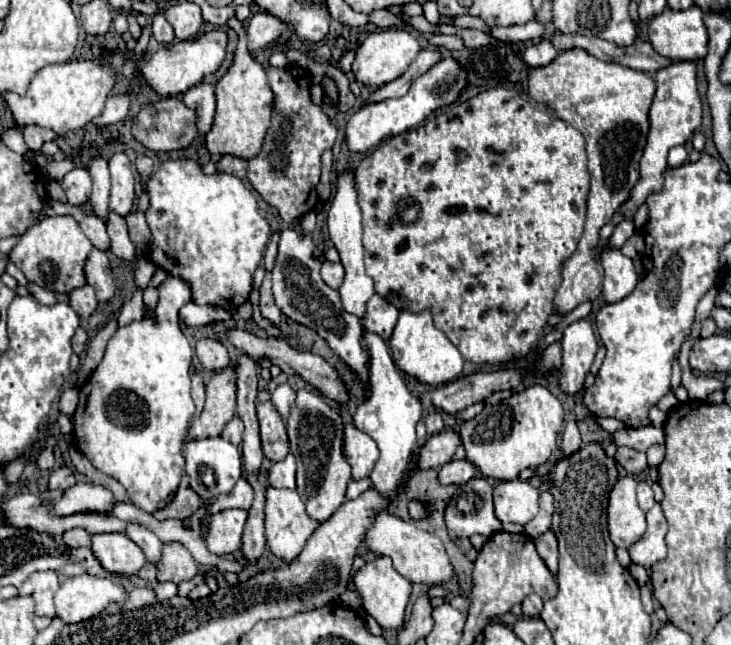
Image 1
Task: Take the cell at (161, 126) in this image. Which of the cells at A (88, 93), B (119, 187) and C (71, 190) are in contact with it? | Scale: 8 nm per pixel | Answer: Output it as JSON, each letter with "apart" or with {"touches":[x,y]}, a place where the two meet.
{"A":"apart","B":"apart","C":"apart"}

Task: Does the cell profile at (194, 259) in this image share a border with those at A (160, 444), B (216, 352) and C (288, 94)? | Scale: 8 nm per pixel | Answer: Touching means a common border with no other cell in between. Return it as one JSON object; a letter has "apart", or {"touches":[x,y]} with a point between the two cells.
{"A":{"touches":[183,281]},"B":"apart","C":{"touches":[242,180]}}

